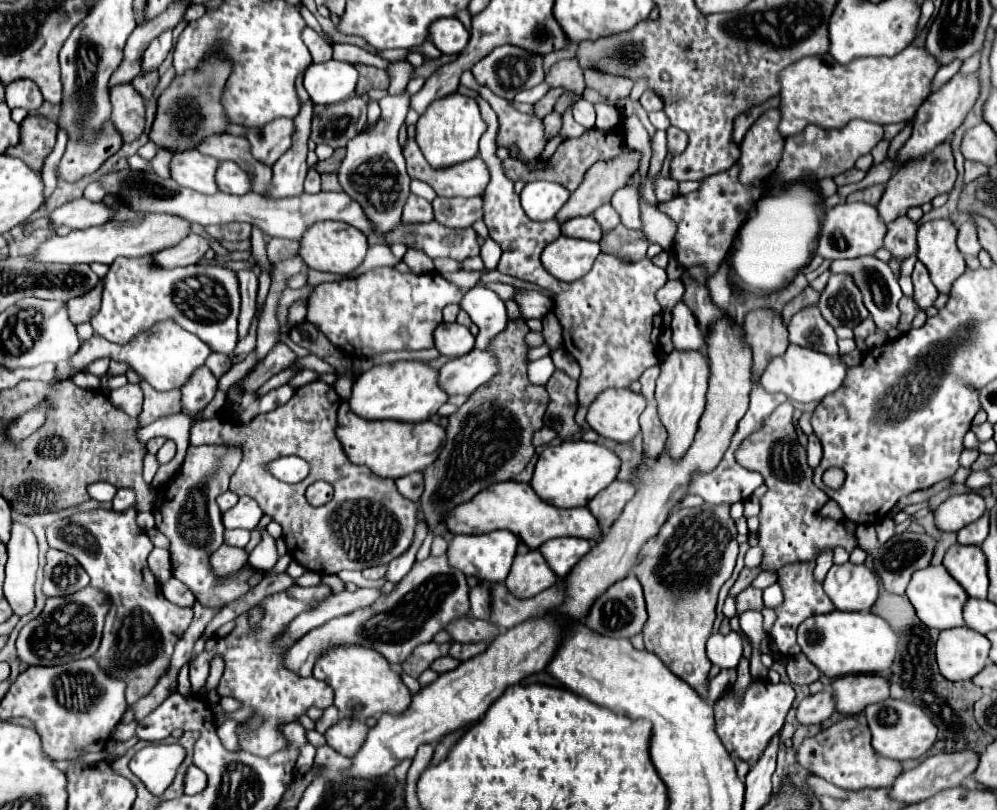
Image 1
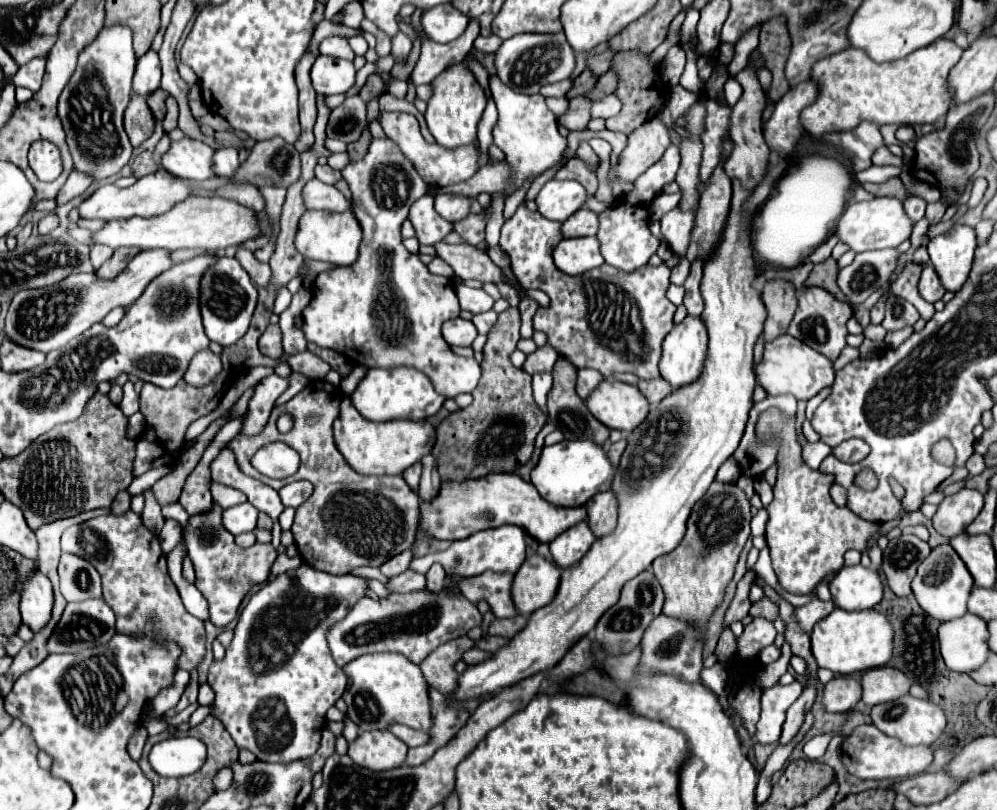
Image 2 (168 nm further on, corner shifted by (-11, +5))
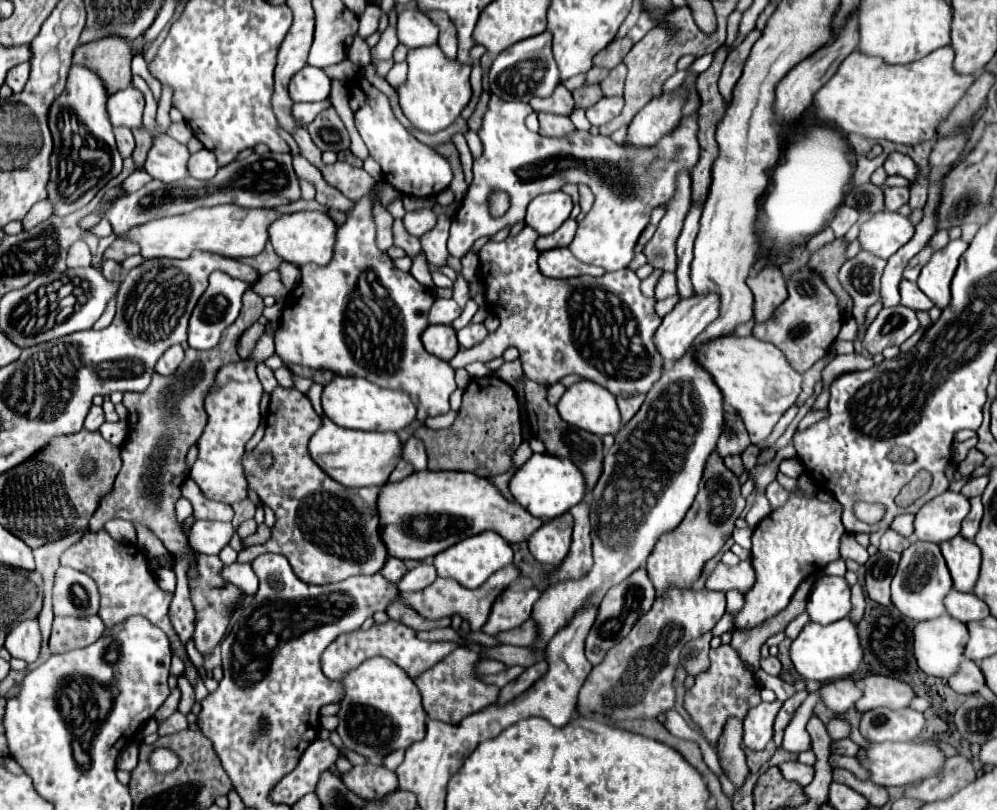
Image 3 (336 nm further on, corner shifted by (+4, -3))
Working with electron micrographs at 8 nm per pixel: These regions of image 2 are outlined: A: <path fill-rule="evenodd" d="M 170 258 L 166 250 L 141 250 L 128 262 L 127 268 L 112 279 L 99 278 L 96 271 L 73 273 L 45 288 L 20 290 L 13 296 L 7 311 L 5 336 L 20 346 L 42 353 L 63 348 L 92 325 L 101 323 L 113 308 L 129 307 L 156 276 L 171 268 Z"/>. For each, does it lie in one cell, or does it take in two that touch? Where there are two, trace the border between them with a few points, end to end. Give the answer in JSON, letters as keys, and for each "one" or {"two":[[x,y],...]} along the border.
{"A":"one"}

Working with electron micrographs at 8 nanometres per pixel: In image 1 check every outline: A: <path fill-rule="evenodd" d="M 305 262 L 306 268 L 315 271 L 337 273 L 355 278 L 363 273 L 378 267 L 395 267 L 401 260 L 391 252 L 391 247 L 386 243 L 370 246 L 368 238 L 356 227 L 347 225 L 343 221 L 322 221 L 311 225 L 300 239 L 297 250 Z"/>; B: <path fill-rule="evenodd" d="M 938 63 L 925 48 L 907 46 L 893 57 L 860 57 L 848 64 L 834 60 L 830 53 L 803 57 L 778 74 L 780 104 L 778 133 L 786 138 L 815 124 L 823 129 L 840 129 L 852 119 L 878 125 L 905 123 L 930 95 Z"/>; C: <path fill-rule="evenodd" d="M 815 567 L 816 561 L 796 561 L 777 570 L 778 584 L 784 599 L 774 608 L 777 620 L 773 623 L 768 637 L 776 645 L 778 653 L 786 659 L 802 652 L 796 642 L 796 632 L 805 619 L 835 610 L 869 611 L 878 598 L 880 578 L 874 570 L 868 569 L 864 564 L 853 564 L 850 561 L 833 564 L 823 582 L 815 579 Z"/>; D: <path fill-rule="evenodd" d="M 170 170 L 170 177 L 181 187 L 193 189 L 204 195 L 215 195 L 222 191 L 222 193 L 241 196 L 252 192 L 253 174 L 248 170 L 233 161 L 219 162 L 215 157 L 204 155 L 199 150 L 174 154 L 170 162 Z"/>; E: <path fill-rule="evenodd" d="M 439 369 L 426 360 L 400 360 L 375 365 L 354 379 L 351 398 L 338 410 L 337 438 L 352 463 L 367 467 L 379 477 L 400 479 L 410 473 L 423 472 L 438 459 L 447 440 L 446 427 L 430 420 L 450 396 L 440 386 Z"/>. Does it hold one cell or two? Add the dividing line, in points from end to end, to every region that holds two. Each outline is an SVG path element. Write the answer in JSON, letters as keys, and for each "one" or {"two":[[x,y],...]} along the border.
{"A":{"two":[[370,246],[362,262],[347,275]]},"B":"one","C":{"two":[[822,582],[825,595],[836,609]]},"D":{"two":[[220,162],[215,174],[215,182],[219,190]]},"E":{"two":[[348,402],[349,407],[354,412],[368,419],[395,419],[411,422],[429,420]]}}

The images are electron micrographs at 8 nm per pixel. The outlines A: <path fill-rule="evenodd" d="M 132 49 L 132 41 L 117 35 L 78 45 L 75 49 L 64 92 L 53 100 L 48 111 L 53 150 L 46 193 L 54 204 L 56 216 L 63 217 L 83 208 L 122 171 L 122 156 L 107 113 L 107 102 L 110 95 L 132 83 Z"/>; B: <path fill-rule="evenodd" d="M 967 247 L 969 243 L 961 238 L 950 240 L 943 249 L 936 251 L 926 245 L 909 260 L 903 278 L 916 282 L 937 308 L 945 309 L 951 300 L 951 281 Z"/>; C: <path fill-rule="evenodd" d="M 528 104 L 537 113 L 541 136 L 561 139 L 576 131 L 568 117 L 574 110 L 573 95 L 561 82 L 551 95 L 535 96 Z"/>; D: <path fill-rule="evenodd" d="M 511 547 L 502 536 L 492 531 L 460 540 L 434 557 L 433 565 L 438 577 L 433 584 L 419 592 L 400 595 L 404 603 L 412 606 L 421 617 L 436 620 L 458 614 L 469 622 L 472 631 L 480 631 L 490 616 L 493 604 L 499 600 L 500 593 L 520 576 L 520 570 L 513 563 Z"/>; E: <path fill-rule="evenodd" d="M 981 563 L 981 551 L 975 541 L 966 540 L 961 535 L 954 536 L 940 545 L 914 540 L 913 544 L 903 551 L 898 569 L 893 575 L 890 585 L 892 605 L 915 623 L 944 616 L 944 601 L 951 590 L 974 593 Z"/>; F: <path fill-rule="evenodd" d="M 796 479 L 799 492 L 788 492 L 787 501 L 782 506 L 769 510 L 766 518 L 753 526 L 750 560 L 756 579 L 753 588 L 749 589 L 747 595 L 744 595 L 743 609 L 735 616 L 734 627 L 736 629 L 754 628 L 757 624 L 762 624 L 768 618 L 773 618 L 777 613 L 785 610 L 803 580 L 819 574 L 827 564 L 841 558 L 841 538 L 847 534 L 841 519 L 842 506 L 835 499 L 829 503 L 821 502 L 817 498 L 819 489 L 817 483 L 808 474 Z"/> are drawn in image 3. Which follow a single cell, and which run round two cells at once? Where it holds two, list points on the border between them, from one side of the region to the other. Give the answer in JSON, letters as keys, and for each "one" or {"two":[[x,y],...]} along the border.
{"A":{"two":[[72,65],[74,63],[81,63],[92,67],[106,83],[106,90],[109,95]]},"B":{"two":[[934,251],[920,268],[916,281]]},"C":{"two":[[537,113],[539,111],[550,112],[567,117]]},"D":{"two":[[513,564],[501,567],[473,588],[465,587],[451,578],[438,577]]},"E":{"two":[[939,545],[938,547],[945,560],[954,588]]},"F":"one"}

